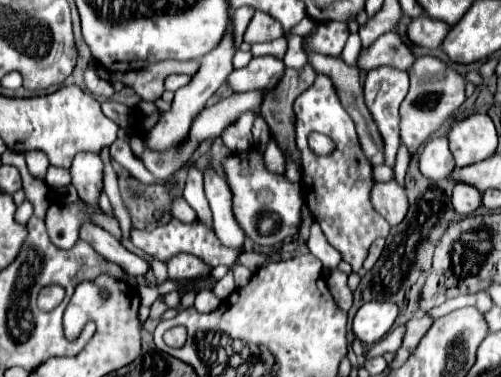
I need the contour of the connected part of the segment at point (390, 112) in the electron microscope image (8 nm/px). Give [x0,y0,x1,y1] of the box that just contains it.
[364,67,408,167]

